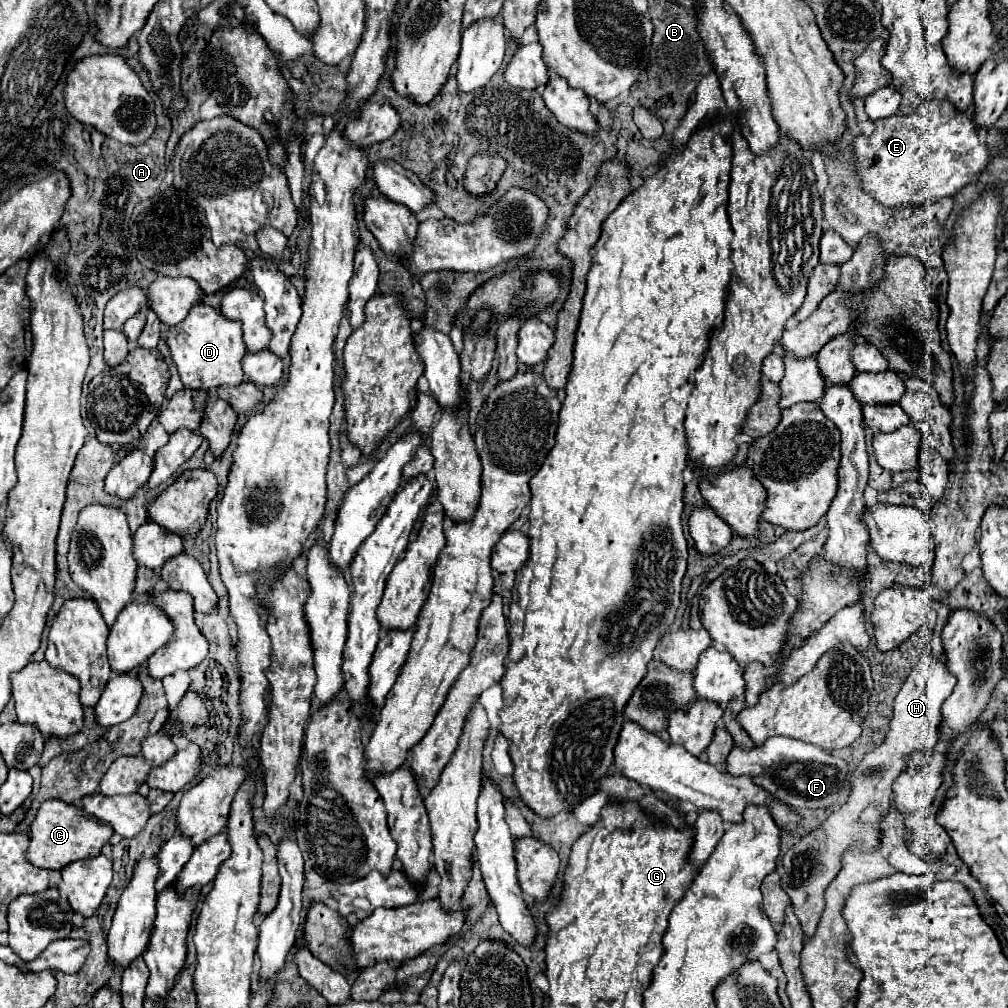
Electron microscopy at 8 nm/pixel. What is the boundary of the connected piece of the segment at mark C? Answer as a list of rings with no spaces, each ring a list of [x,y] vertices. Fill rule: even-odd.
[[[46,800],[30,826],[30,834],[32,842],[26,852],[26,858],[38,868],[62,870],[70,862],[98,856],[102,848],[110,842],[114,832],[110,824],[104,824],[94,816],[88,816],[88,812],[84,812],[84,808],[80,806],[64,804],[62,800]]]

